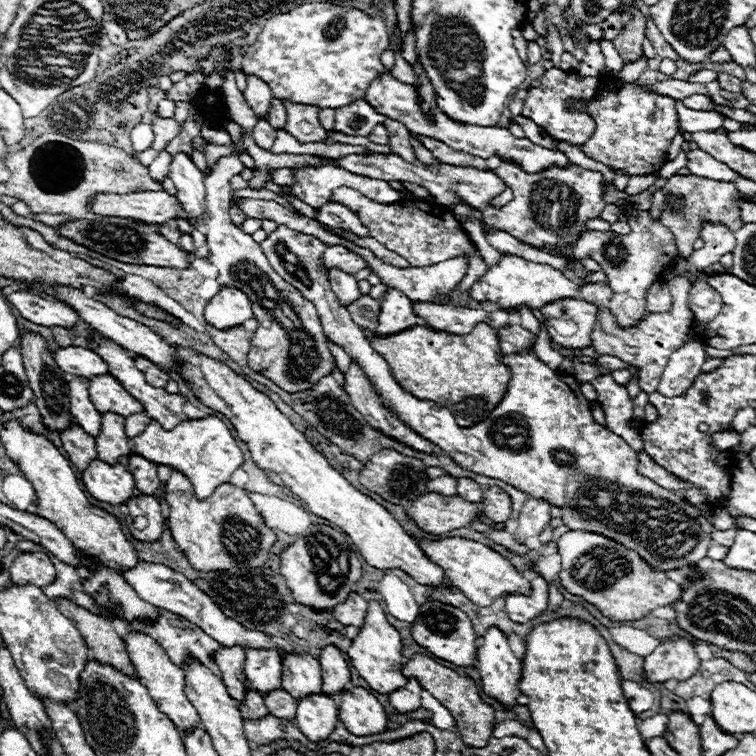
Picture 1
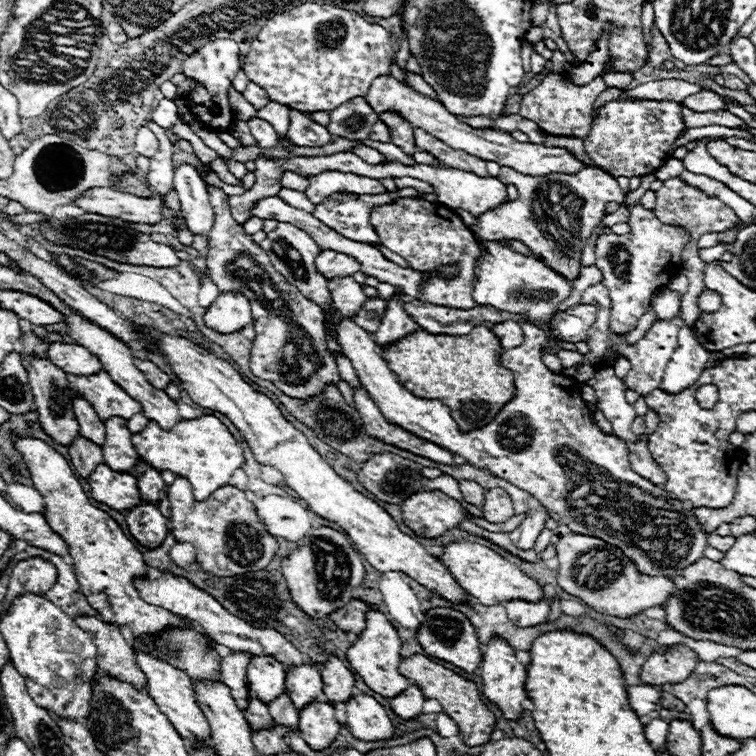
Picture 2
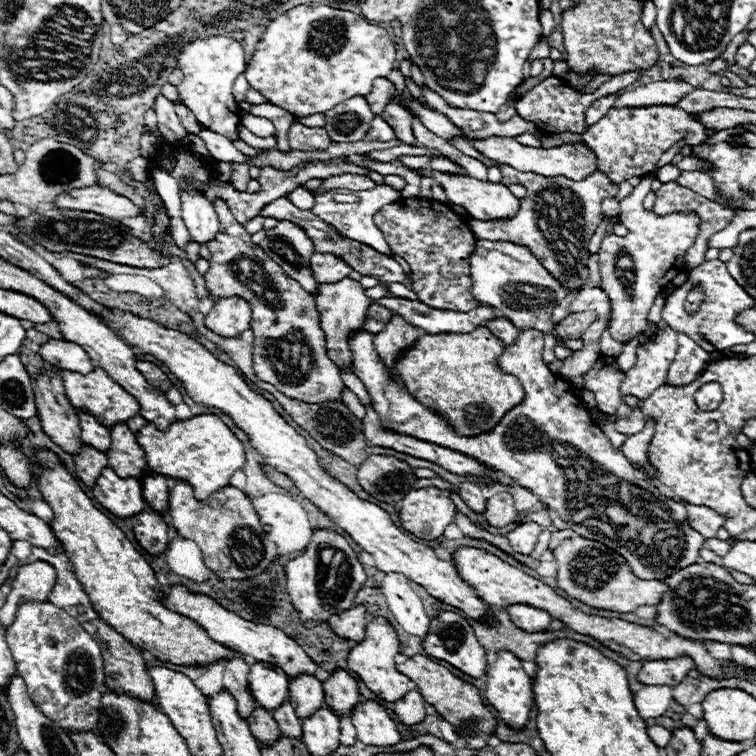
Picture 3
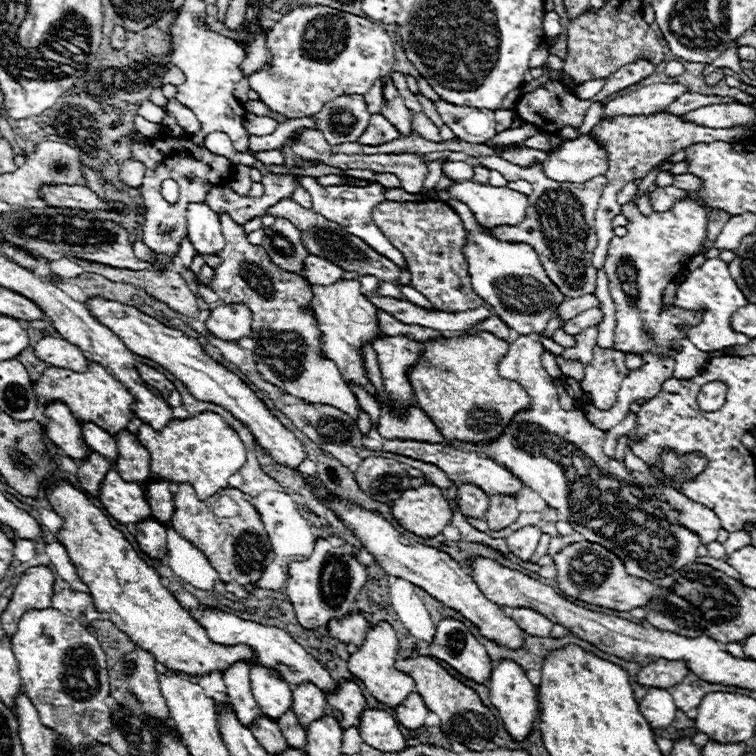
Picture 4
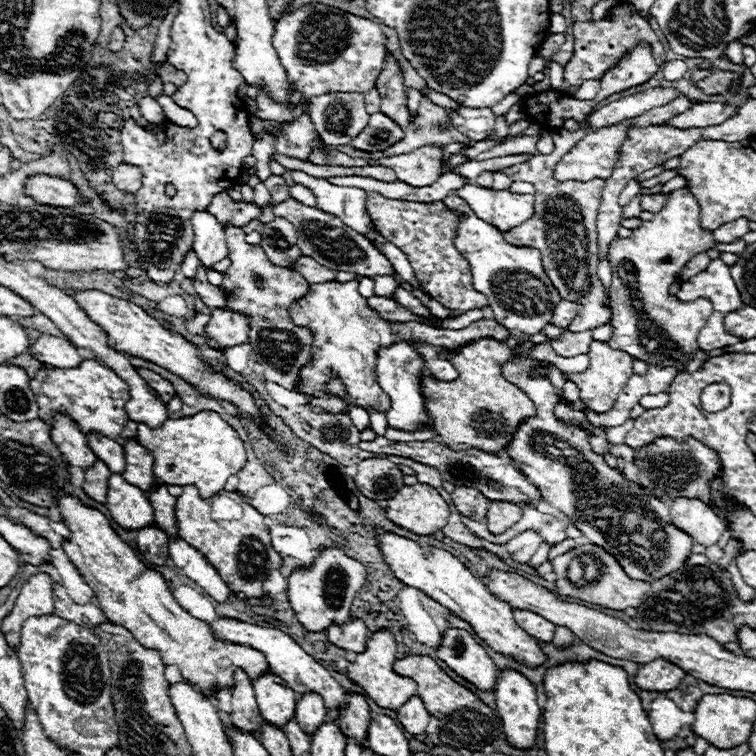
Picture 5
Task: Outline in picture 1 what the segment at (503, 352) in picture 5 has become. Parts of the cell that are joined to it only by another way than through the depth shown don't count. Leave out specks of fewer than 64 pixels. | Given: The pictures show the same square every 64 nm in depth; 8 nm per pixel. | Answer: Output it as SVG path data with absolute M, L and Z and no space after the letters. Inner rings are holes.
M416 324L406 328L406 332L390 336L378 336L370 330L364 330L364 334L406 392L418 400L432 400L446 406L456 422L466 428L490 416L512 376L510 368L502 362L498 334L486 324L476 324L476 328L464 336L438 332L426 324Z

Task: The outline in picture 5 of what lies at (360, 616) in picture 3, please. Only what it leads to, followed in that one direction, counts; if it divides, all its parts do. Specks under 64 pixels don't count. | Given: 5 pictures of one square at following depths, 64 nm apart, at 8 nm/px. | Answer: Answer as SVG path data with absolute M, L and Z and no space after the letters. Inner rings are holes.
M360 618L350 620L346 624L332 624L328 628L328 640L332 644L338 644L338 648L342 650L362 652L366 648L368 636L370 636L370 630Z

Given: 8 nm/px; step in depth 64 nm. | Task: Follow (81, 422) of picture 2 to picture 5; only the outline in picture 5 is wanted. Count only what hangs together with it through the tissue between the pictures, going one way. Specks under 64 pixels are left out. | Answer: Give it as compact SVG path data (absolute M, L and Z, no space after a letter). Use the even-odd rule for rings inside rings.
M90 432L86 436L92 452L102 458L102 462L110 468L110 472L124 472L124 452L122 446L106 436L102 436L100 432Z

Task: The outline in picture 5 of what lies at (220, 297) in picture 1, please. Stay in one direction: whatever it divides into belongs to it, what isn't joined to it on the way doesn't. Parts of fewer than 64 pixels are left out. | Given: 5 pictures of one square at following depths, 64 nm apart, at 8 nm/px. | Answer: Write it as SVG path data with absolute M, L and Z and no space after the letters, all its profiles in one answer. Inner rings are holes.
M228 308L212 310L210 322L206 324L206 336L218 340L220 348L248 342L248 332L250 332L248 318L240 312L232 312Z

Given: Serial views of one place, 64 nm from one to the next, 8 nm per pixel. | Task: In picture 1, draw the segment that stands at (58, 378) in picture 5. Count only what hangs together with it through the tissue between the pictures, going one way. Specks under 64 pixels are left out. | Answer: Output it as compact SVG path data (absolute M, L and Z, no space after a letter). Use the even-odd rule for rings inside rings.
M110 374L90 378L90 400L96 404L98 412L114 412L120 416L132 416L138 412L144 412L142 404L132 398L126 388Z

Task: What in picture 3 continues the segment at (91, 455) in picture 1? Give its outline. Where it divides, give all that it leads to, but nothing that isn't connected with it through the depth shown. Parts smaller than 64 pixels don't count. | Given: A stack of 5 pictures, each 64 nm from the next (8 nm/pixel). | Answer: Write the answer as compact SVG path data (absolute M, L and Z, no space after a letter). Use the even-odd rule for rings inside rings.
M82 444L80 452L74 454L74 464L76 464L76 476L86 486L94 486L94 476L98 476L98 472L108 466L108 460L104 452L90 448L88 444Z

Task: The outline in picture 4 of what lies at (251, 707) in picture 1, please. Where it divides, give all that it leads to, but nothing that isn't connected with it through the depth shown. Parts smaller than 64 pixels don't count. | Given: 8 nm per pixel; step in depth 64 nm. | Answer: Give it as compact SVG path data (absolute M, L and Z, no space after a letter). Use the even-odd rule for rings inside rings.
M268 716L256 718L250 730L254 732L254 738L266 748L268 754L278 754L278 752L282 752L282 748L286 748L286 740L284 740L278 724L274 720L270 720Z

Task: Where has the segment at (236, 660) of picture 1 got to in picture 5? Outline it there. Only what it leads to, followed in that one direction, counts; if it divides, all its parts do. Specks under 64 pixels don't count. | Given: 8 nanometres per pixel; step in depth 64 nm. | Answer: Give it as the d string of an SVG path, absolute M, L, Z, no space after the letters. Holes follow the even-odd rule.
M242 668L234 672L234 688L230 690L230 694L232 694L232 724L236 728L242 728L242 732L254 734L264 720L254 698L252 682L248 680ZM252 706L254 706L254 712L252 712Z

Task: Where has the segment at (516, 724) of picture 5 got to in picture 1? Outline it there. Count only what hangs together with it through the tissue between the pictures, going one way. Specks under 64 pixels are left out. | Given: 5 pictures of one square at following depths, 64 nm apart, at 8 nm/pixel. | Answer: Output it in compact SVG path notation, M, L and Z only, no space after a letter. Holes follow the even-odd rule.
M488 628L482 634L482 644L476 650L476 668L482 678L482 690L484 694L496 698L506 708L512 708L516 704L516 698L520 696L518 682L522 676L522 660L514 656L514 652L508 646L508 638L498 628Z

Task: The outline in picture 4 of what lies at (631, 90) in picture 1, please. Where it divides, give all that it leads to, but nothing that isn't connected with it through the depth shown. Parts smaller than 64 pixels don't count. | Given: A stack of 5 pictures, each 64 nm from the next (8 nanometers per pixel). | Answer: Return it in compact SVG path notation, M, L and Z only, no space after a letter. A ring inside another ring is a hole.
M654 112L654 114L640 114L640 116L614 116L614 118L600 120L592 128L590 134L608 154L608 172L606 172L608 186L606 186L606 192L602 194L598 216L596 216L598 246L596 246L594 256L592 256L592 266L598 270L604 264L608 242L614 236L612 218L620 214L620 204L616 202L616 192L626 182L632 182L636 178L644 178L644 174L650 172L666 156L670 156L678 150L684 150L692 144L716 142L716 140L724 140L724 142L734 142L736 140L736 142L740 142L742 138L746 138L746 134L752 134L752 132L754 132L754 126L746 126L746 128L738 126L738 128L724 128L724 130L706 128L706 126L698 126L694 122L682 120L682 116L668 114L668 112Z

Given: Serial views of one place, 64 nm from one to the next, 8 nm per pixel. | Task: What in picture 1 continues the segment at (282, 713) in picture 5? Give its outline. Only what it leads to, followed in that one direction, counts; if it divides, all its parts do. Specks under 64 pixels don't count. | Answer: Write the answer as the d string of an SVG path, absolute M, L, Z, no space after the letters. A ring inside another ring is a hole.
M244 648L246 652L246 678L250 688L258 692L268 692L270 688L280 688L282 678L282 656L272 648Z

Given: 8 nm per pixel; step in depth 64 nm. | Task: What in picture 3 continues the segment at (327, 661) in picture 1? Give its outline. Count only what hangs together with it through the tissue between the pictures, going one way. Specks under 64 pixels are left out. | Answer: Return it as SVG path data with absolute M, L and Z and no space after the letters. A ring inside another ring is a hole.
M342 668L328 674L328 678L324 680L324 694L326 694L324 704L328 708L332 708L334 712L346 712L346 714L350 714L354 704L362 700L356 680Z

